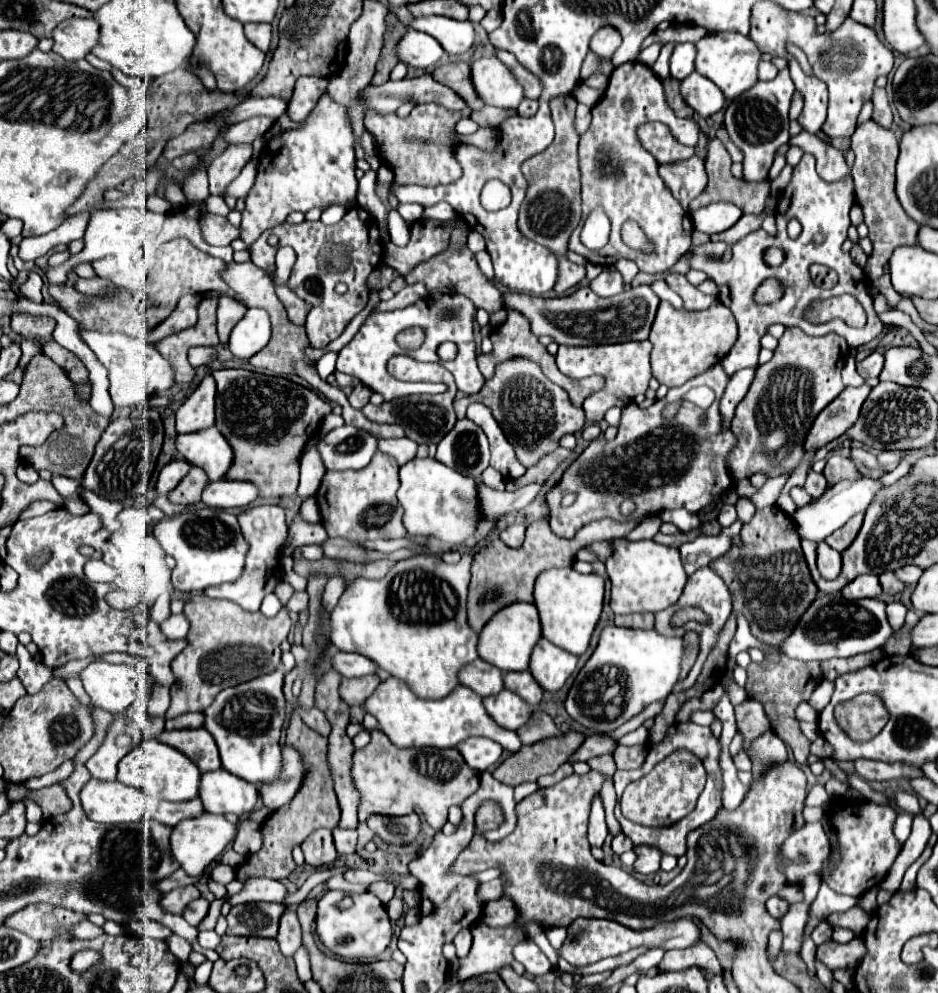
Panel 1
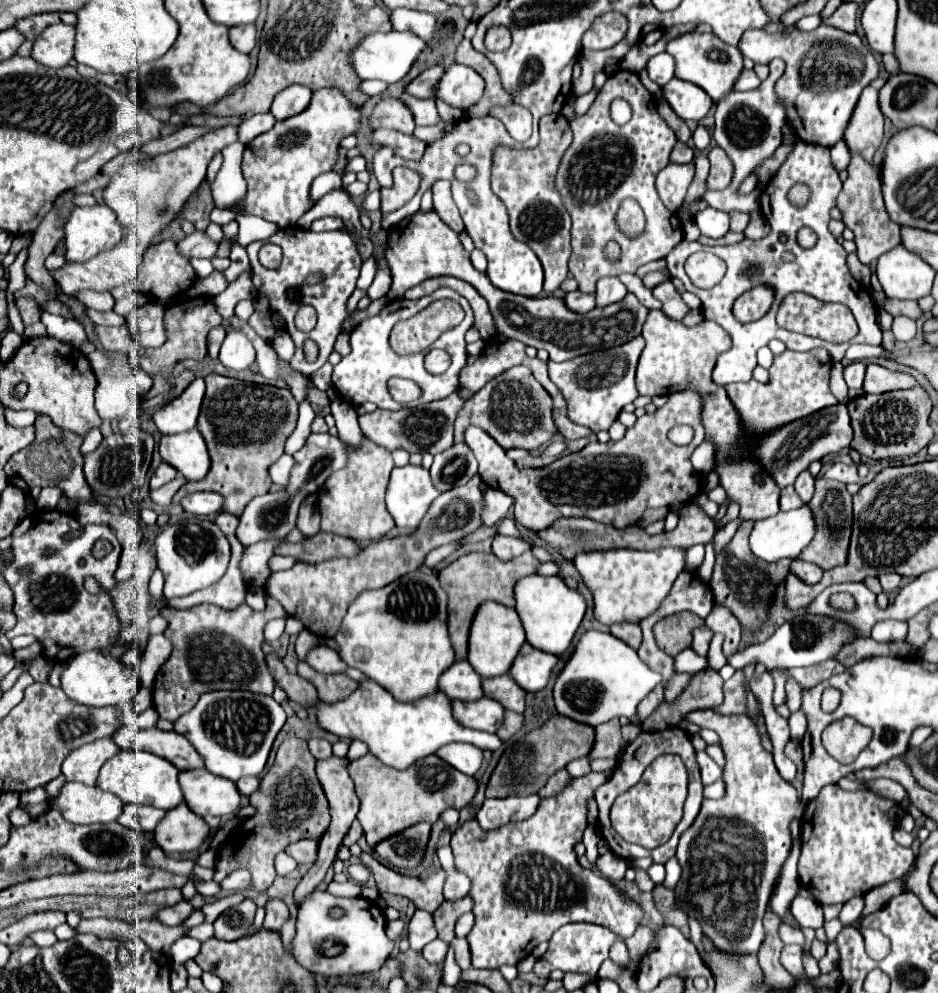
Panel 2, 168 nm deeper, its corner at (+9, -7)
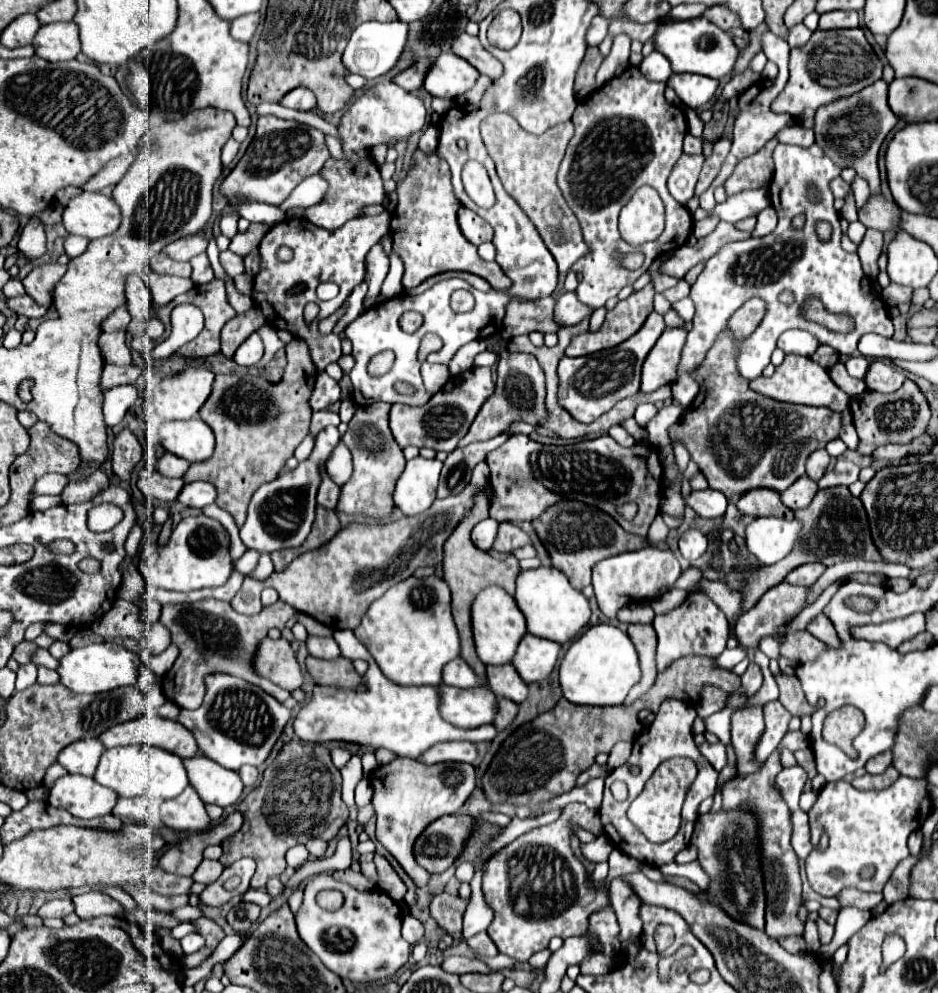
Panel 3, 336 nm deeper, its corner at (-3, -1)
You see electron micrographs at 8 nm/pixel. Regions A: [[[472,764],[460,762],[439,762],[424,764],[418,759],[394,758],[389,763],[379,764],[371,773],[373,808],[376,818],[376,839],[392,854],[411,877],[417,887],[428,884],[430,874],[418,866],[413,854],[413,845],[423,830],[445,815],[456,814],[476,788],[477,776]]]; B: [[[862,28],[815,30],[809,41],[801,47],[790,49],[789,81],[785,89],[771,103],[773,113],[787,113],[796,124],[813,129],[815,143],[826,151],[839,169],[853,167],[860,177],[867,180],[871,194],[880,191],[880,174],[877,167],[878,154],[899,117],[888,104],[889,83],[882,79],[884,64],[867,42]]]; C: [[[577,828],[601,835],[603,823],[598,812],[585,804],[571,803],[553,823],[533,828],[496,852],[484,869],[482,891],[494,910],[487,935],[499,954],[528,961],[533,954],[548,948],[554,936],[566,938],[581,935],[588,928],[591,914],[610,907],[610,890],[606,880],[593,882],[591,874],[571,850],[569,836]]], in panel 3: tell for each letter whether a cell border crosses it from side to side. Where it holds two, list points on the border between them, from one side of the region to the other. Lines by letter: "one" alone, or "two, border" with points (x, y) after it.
A: one
B: two, border (881, 79), (869, 84), (856, 93), (822, 106), (814, 115), (813, 128)
C: one

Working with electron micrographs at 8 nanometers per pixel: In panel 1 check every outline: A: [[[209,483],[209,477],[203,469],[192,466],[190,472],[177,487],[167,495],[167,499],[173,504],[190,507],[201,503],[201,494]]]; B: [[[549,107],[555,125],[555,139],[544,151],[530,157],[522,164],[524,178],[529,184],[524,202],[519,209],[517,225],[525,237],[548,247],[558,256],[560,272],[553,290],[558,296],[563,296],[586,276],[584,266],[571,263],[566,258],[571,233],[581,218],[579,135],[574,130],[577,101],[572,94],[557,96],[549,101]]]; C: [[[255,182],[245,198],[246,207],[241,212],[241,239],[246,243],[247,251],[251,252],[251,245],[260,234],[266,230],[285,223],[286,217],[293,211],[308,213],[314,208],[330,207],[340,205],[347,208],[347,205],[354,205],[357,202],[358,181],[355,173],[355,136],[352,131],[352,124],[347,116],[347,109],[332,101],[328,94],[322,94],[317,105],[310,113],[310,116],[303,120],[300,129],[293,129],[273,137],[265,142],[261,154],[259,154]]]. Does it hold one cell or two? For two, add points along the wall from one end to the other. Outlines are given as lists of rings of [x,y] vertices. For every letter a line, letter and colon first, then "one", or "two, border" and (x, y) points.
A: one
B: one
C: one

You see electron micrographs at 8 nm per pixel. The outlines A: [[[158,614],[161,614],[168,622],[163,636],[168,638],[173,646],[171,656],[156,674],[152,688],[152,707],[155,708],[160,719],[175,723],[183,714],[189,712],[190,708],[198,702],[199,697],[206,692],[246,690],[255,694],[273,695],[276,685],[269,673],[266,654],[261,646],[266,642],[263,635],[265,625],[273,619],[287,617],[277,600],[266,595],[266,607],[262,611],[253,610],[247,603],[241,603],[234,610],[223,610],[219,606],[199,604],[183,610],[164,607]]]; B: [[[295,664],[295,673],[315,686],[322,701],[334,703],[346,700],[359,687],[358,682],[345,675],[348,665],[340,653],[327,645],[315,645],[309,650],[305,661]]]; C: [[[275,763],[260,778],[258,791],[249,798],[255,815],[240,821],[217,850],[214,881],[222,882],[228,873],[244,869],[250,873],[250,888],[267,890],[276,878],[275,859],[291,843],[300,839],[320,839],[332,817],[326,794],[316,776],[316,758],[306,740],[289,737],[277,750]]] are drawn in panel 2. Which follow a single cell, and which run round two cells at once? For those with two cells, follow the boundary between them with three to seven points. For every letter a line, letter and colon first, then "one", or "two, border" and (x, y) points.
A: one
B: two, border (305, 660), (317, 671), (327, 674), (344, 673)
C: one

